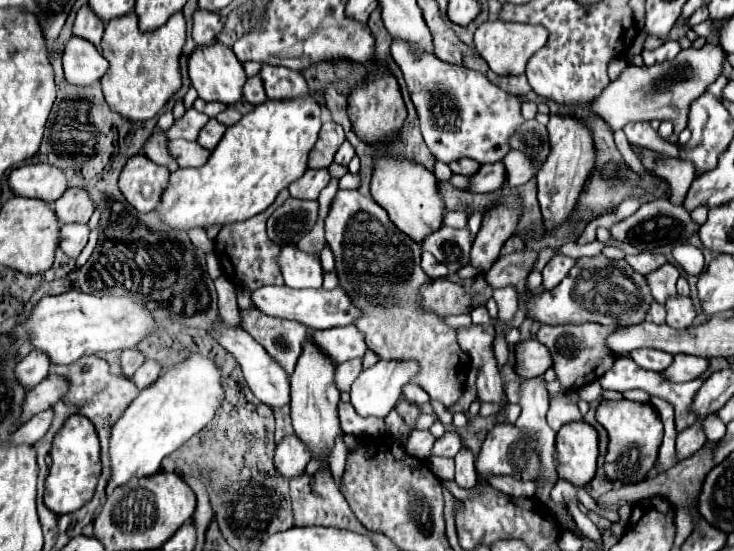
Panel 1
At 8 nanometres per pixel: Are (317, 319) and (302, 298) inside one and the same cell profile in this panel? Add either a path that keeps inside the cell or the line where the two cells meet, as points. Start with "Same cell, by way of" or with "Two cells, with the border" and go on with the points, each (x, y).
Same cell, by way of (306, 309)

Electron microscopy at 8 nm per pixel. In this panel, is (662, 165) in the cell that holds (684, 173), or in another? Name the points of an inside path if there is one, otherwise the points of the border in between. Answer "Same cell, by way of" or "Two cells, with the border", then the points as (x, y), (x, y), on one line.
Same cell, by way of (673, 175)

